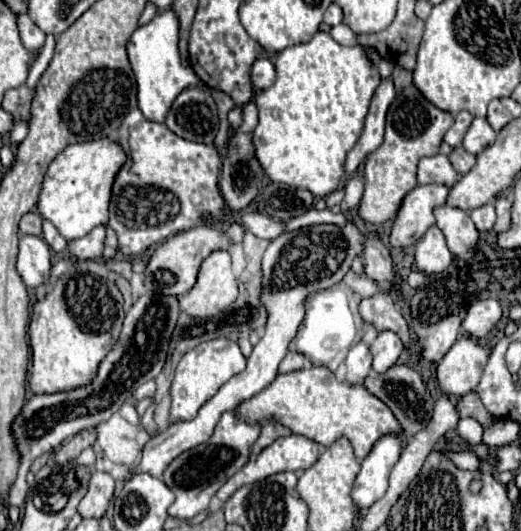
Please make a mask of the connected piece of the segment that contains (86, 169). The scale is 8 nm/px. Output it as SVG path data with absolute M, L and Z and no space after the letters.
M100 139L66 147L50 163L44 175L38 195L38 213L48 219L68 241L84 237L98 225L106 225L110 185L114 183L114 173L118 173L118 165L122 165L122 161L126 161L126 153L118 149L114 139Z

